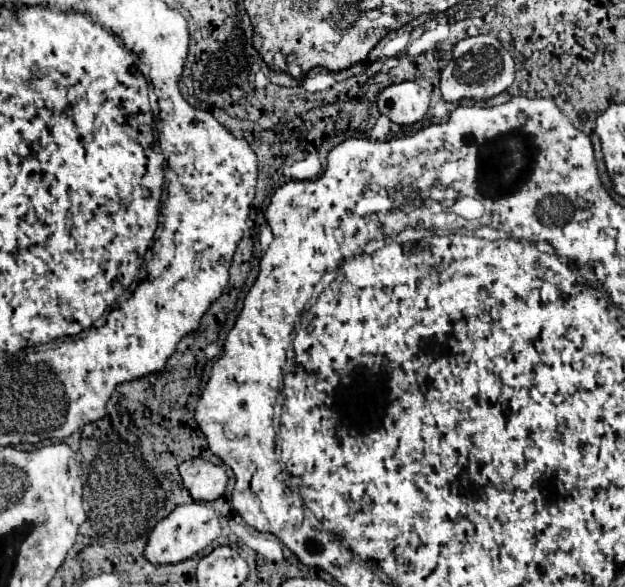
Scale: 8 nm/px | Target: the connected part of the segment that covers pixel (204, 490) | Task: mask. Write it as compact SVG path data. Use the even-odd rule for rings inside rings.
M202 457L184 461L180 465L180 475L194 501L216 501L228 485L226 469Z

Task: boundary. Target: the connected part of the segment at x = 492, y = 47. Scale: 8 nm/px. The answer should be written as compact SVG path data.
M476 35L456 43L454 57L442 71L440 89L446 101L460 99L484 101L506 91L512 85L512 81L514 81L514 59L510 57L510 53L502 47L502 43L494 35Z

